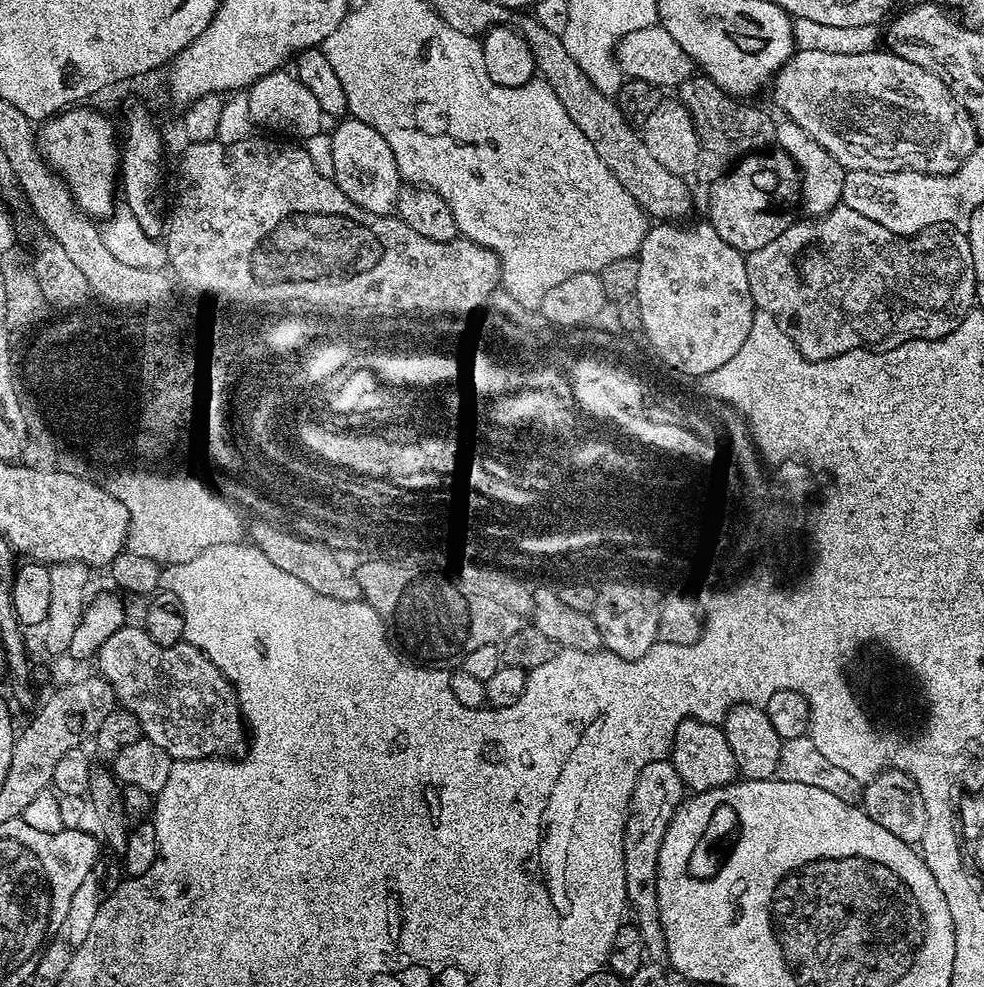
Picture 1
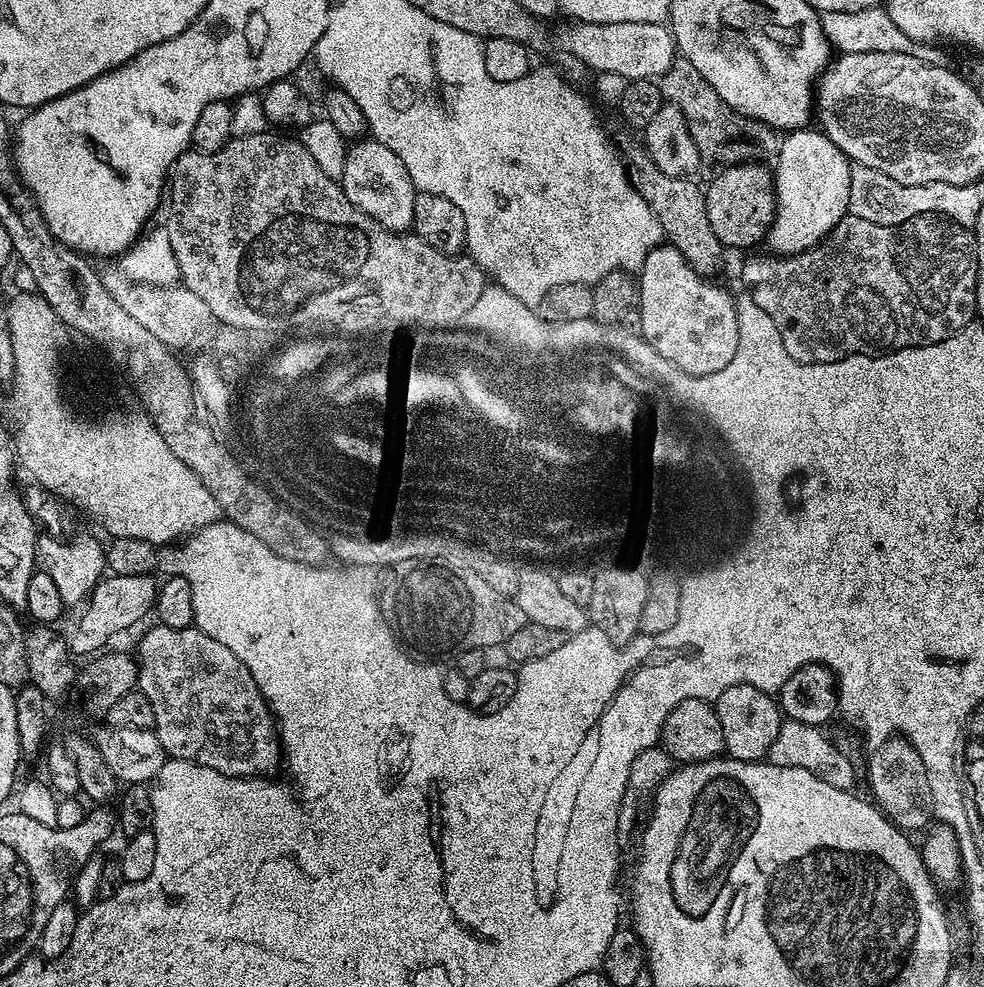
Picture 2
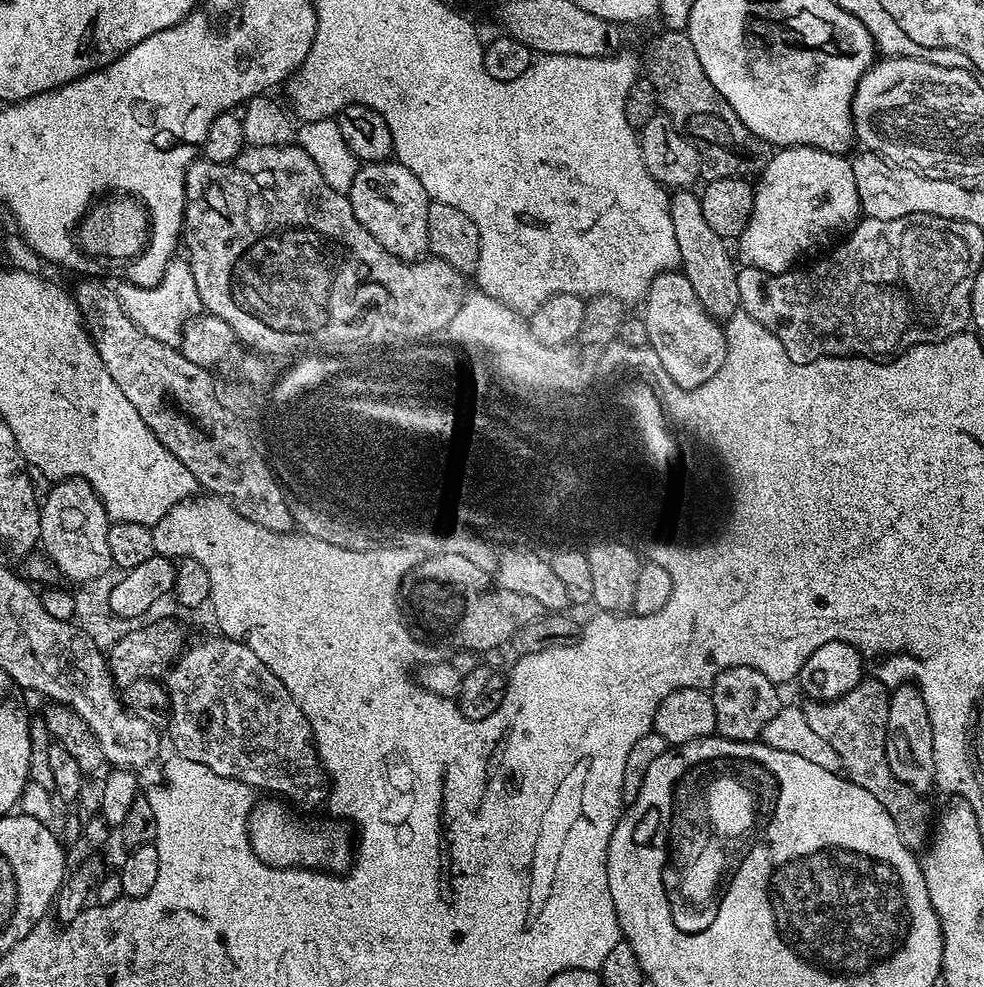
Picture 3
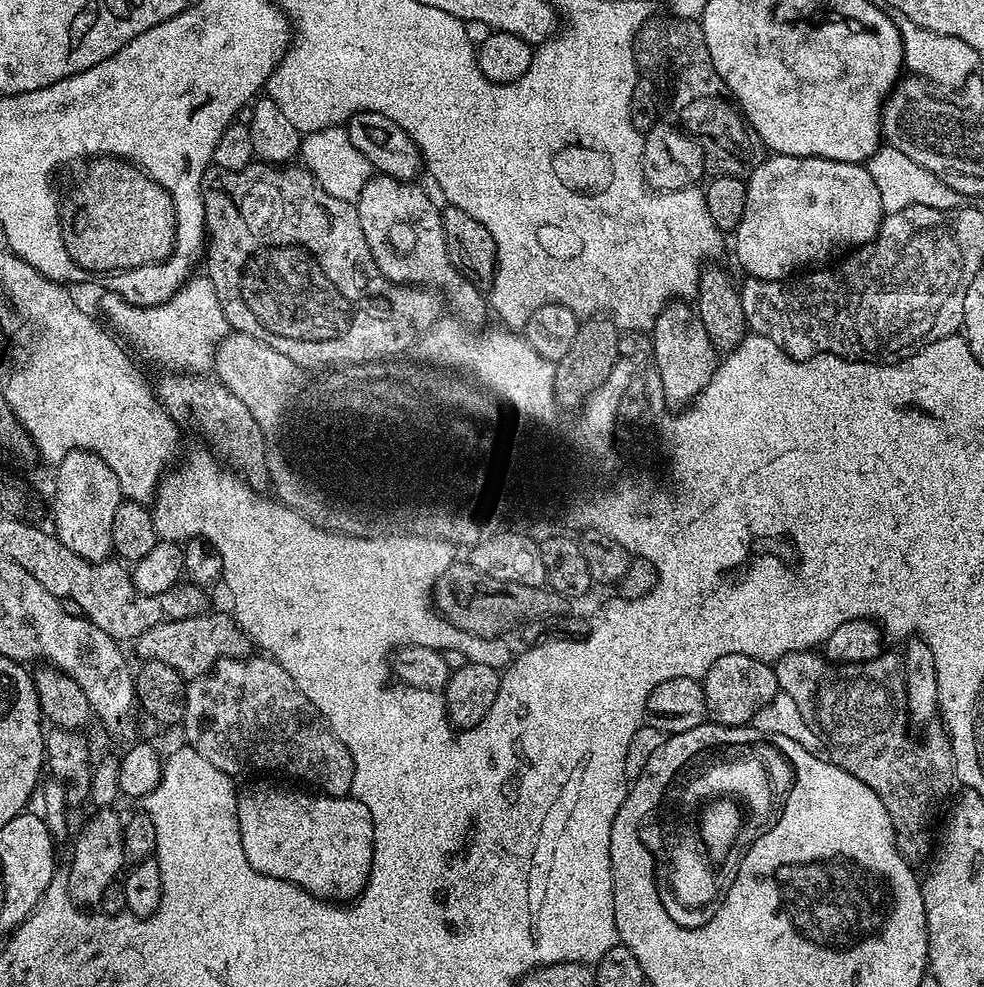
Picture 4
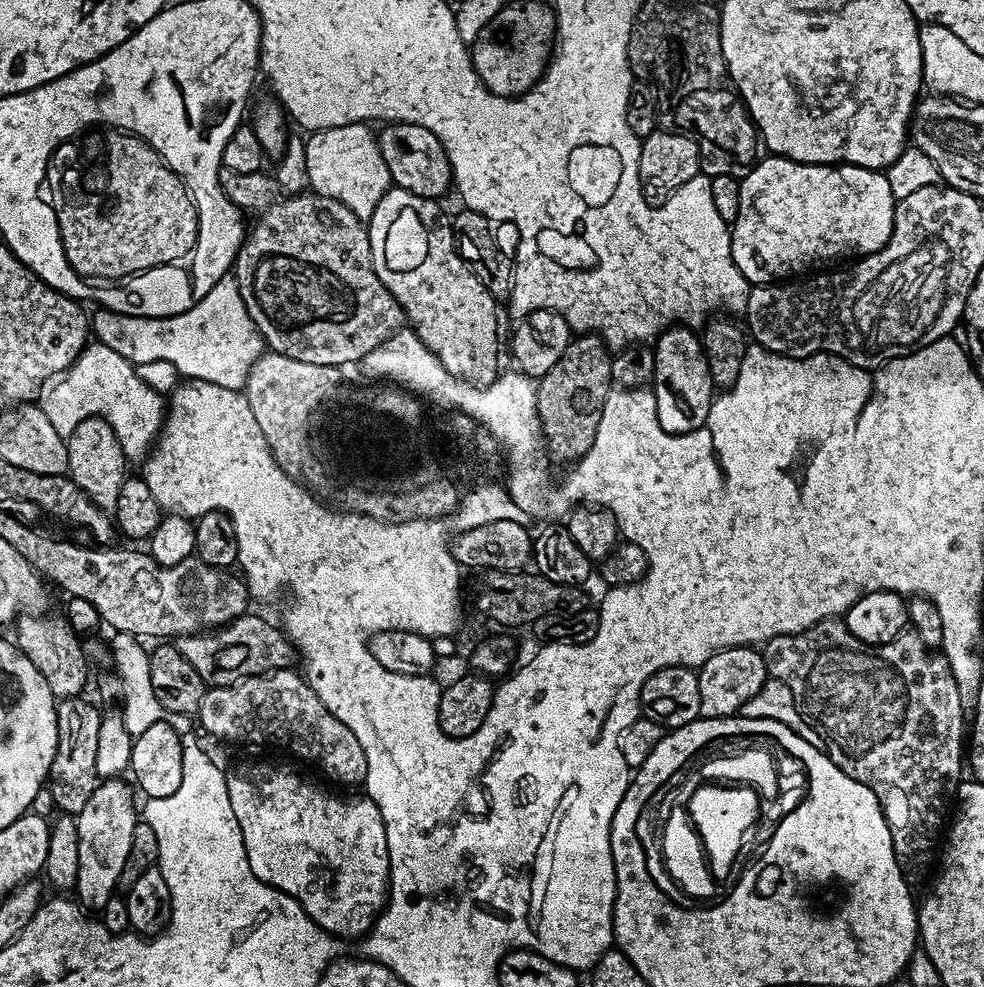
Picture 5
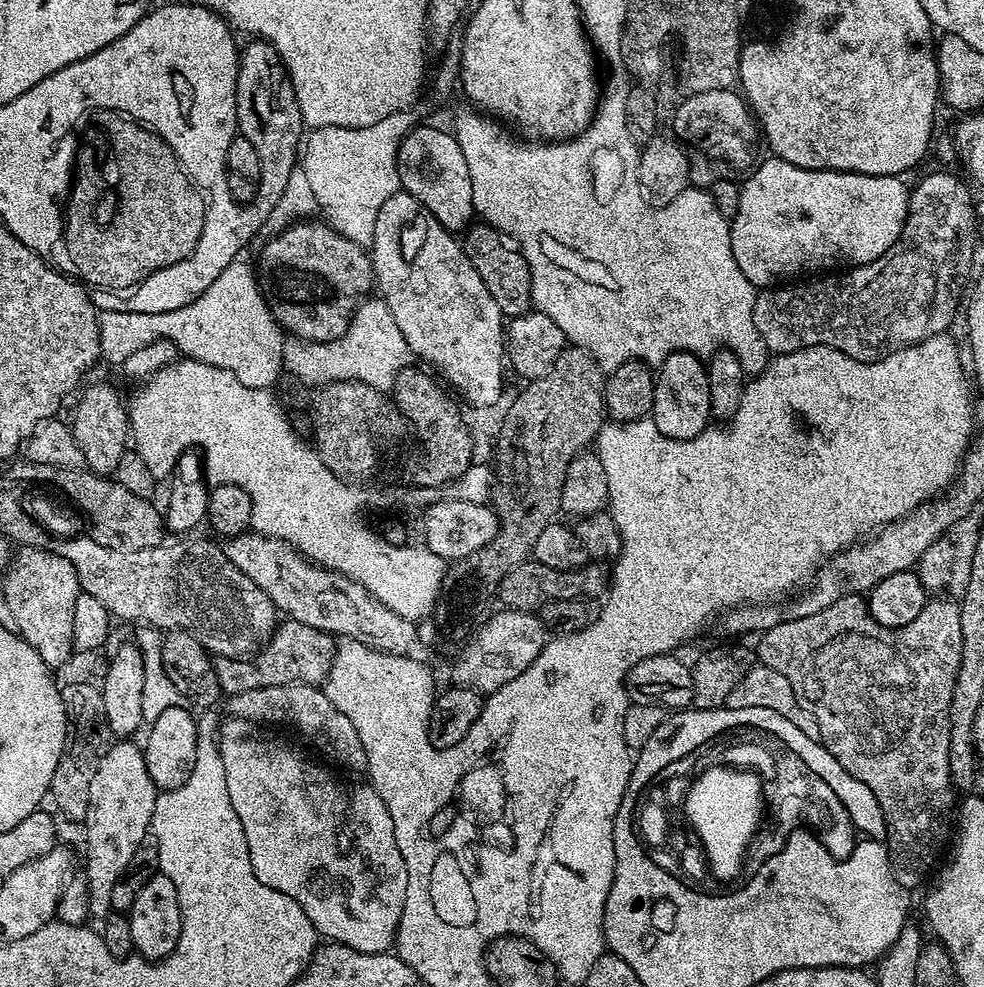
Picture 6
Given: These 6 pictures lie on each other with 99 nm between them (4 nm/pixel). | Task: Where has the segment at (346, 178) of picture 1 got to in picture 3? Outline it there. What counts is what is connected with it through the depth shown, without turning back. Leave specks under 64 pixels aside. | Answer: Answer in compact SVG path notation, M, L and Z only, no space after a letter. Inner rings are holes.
M395 159L379 160L376 164L361 163L354 182L346 193L352 203L354 218L374 234L386 252L394 254L399 260L419 260L428 252L428 231L426 214L429 198L422 190L422 182L406 170L406 166L396 163Z

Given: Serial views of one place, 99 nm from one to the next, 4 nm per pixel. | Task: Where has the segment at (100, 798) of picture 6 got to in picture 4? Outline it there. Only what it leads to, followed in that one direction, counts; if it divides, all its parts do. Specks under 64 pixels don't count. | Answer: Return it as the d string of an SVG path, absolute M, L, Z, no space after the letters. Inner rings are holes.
M112 810L97 811L97 816L90 817L88 825L76 836L76 845L72 848L72 861L68 864L66 891L77 906L99 905L106 886L116 882L125 867L122 820L114 813Z

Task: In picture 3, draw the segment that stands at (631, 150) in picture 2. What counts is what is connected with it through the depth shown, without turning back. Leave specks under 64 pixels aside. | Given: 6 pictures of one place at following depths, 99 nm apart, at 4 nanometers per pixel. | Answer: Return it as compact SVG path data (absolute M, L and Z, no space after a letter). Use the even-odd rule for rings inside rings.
M676 190L668 201L670 222L674 222L674 238L678 238L680 247L679 267L684 276L694 286L694 294L698 294L698 302L718 321L726 322L736 312L741 311L738 298L738 264L728 253L725 237L714 234L702 218L702 206L699 195L692 190Z

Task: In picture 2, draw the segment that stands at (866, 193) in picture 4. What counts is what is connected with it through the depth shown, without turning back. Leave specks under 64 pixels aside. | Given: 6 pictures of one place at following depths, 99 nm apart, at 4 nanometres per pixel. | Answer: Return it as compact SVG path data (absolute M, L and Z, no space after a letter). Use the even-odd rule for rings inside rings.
M815 127L798 128L787 133L781 139L780 150L774 157L776 213L766 237L767 251L779 257L793 256L825 240L841 218L849 215L851 169L848 156L842 154L842 150L838 150L838 146L834 146L834 142L830 142L830 138Z

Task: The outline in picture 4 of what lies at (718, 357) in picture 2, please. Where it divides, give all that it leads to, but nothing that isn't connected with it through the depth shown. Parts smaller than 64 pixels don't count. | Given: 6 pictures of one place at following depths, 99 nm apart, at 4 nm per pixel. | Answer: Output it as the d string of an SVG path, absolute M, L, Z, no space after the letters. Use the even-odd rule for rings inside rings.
M688 302L665 304L662 314L650 329L654 365L660 375L662 389L665 390L665 402L669 406L691 405L706 390L712 375L716 373L718 353L702 326L695 307Z

